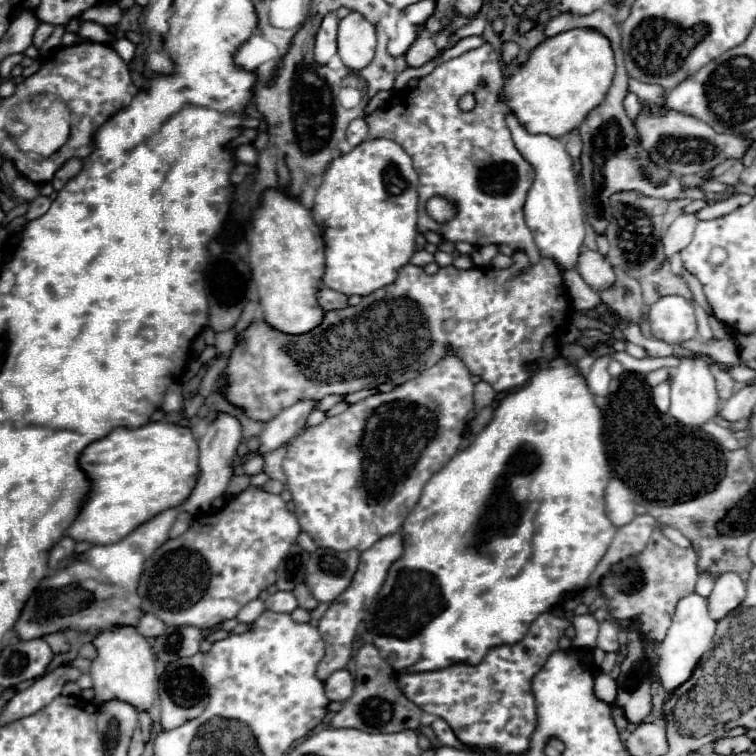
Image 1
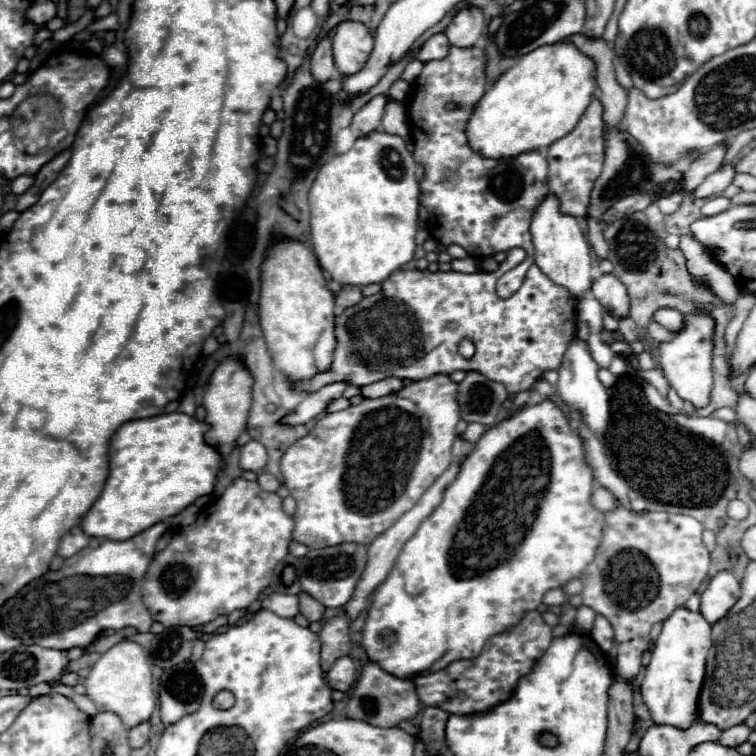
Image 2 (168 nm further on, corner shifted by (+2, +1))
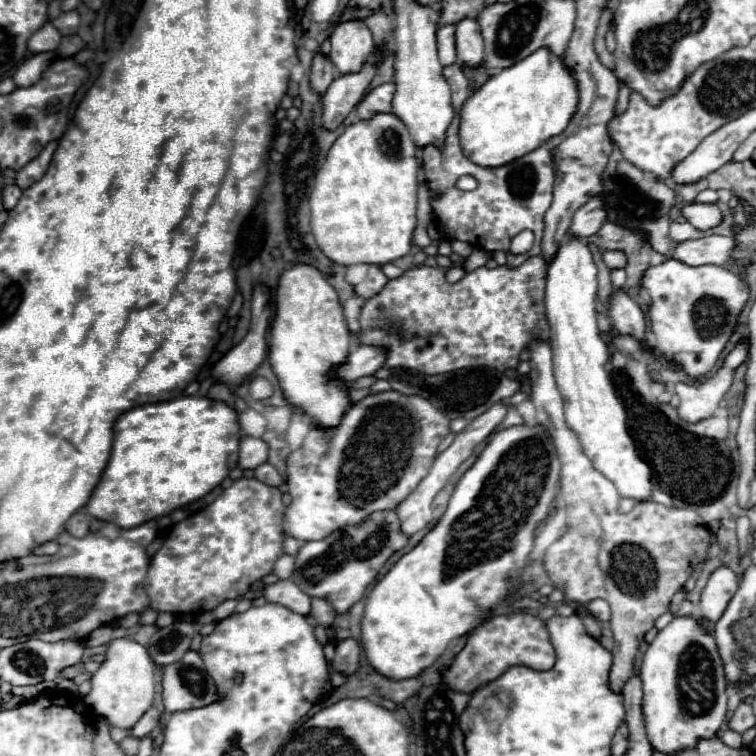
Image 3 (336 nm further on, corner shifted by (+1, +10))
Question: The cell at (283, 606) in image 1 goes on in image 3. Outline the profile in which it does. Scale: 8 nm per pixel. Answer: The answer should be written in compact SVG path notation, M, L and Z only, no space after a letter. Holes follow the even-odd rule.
M278 580L264 588L266 602L276 602L292 612L308 614L310 612L310 596L306 596L292 580Z

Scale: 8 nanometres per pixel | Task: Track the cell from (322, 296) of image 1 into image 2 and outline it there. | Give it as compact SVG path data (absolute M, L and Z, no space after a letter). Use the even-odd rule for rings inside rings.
M345 287L345 291L335 297L335 303L337 303L337 305L343 305L343 307L353 307L353 305L357 305L361 299L363 299L361 287Z

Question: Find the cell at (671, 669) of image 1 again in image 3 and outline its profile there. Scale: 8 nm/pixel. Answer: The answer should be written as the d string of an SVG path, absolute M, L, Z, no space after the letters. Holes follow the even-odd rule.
M674 616L648 646L640 680L644 690L644 720L650 744L664 752L694 748L700 738L718 734L726 720L726 678L716 650L712 624L694 616Z

